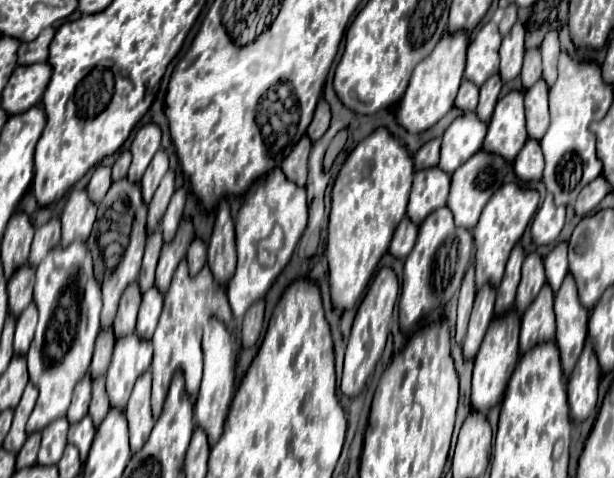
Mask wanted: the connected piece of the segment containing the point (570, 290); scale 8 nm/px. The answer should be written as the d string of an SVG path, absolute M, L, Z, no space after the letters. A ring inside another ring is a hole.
M570 273L564 277L562 287L556 291L554 311L556 311L556 345L560 349L564 375L568 377L580 357L588 323L588 309L582 307L576 293L576 283Z

